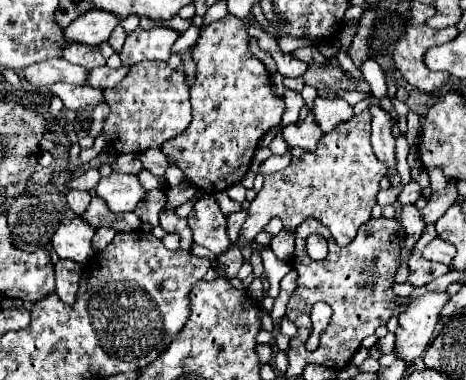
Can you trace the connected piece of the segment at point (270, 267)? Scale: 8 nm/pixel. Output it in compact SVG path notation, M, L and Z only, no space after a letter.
M265 246L261 250L261 256L263 256L263 266L265 266L265 276L269 278L269 284L271 284L267 294L271 298L277 298L279 296L279 282L287 272L291 272L291 266L287 262L279 260L269 246Z

